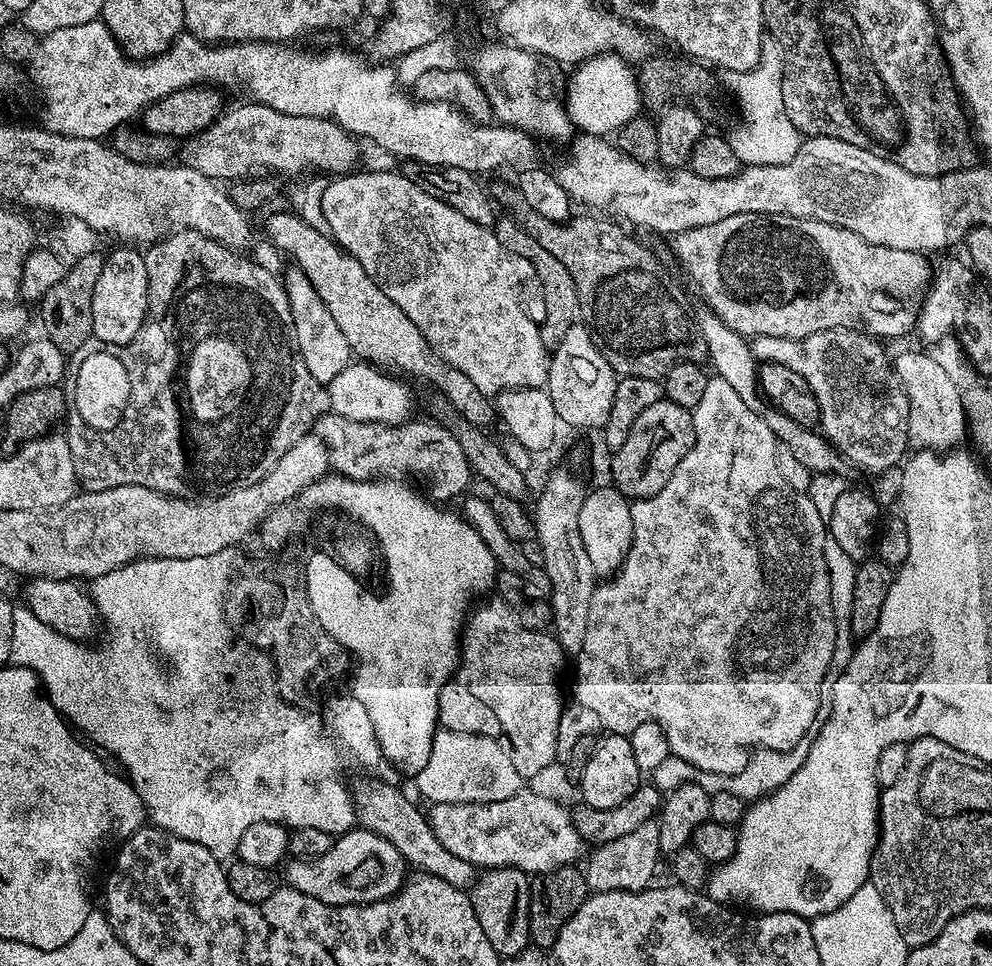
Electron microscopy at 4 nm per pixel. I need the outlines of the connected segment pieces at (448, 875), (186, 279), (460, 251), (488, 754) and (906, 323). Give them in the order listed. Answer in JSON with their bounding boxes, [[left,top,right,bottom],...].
[[354,780,478,889],[67,228,330,498],[319,171,550,398],[414,731,522,804],[674,214,934,338]]

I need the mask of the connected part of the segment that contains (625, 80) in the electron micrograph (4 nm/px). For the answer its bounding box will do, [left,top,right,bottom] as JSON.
[566,52,641,138]

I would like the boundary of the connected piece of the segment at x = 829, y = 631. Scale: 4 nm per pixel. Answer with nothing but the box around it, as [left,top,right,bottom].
[574,378,836,775]

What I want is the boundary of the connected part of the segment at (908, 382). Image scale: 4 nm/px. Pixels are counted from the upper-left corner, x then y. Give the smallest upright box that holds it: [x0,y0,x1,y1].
[894,352,969,454]

